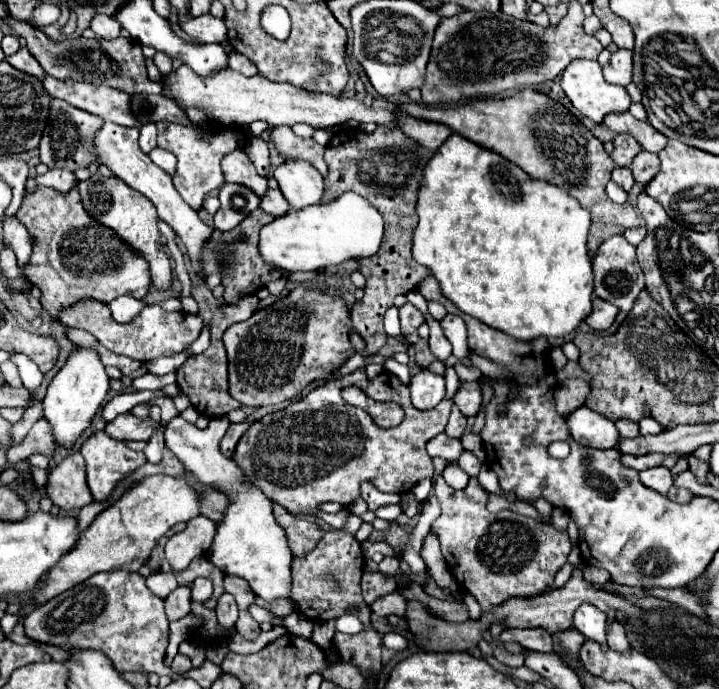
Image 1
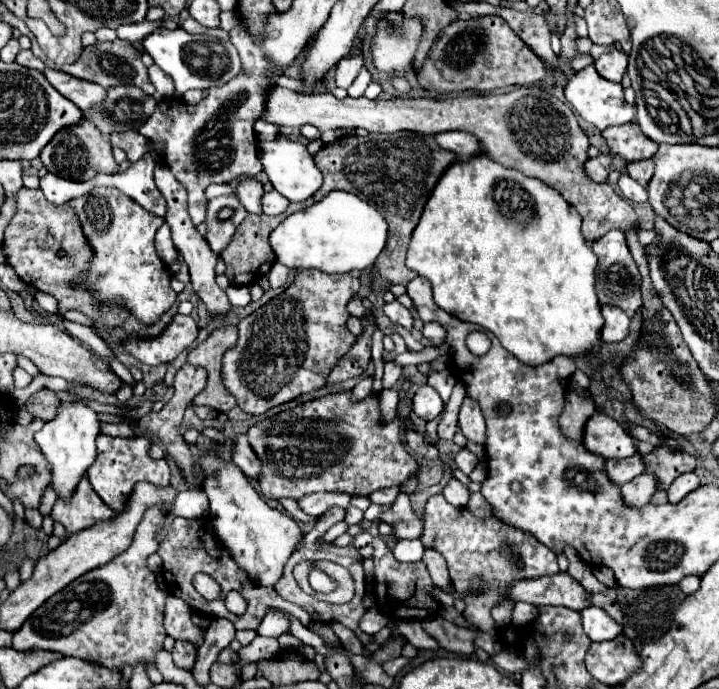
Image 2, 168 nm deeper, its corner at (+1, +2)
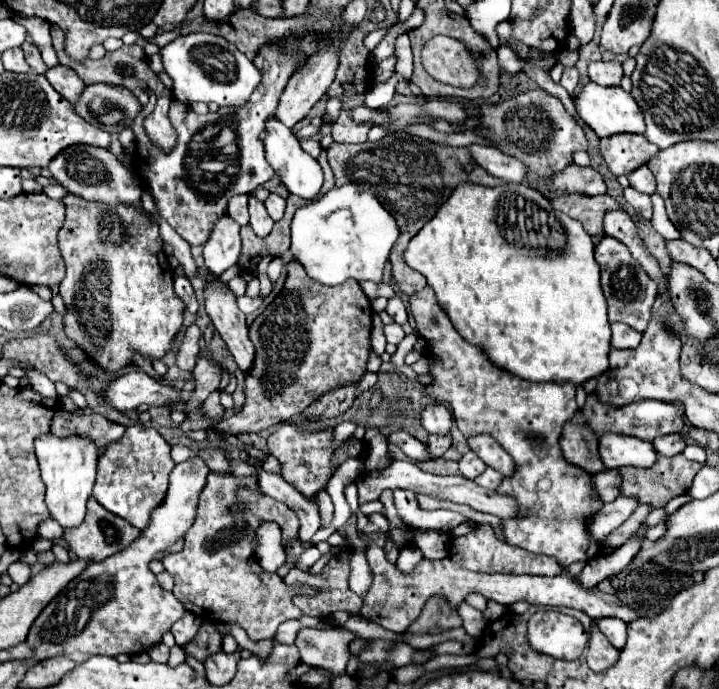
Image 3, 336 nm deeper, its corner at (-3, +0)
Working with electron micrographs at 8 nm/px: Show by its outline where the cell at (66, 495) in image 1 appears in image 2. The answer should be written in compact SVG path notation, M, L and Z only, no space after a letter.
M80 478L76 490L70 498L58 498L52 508L52 518L62 522L68 534L84 530L100 520L114 518L114 510L110 510L102 498L92 490L88 478Z

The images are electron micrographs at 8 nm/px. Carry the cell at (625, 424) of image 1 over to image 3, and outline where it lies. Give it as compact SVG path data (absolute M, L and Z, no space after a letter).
M670 434L670 436L660 436L654 440L654 448L662 456L676 456L682 454L684 448L688 446L688 440L684 434Z

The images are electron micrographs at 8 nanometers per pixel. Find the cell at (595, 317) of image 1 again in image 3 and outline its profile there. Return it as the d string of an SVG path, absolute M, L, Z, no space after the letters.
M612 324L612 348L628 350L636 348L640 344L642 334L634 332L632 328L626 328L626 324Z

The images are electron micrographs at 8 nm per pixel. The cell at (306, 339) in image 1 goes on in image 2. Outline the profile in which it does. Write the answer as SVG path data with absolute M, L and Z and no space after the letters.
M300 270L296 280L280 296L272 298L268 304L264 304L260 310L252 312L238 324L240 338L236 346L224 354L222 360L222 382L228 392L236 396L236 402L244 412L260 416L278 404L324 386L332 368L356 342L356 336L346 326L346 320L350 316L346 302L358 292L358 288L360 280L352 278L350 274L328 276L318 270Z

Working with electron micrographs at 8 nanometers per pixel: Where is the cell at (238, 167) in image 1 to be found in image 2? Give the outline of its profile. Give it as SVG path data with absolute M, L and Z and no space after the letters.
M240 178L238 186L236 186L236 194L238 194L240 202L246 206L248 212L252 212L252 214L260 214L262 212L260 200L262 200L264 188L262 188L262 184L258 180L254 180L254 178Z

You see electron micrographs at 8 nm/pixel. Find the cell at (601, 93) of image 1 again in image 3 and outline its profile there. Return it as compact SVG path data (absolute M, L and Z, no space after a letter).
M588 82L584 90L576 98L576 110L580 118L600 136L614 136L614 134L644 134L644 116L638 104L632 100L628 92L624 92L620 86L598 86L594 82Z

